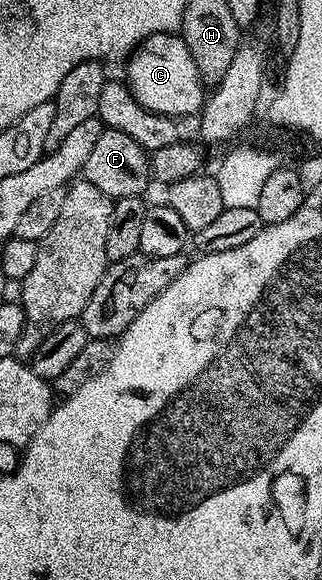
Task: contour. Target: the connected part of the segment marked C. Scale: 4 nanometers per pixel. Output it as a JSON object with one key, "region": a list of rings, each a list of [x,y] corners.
{"region":[[[178,33],[149,36],[131,51],[125,65],[125,85],[146,110],[151,110],[154,114],[165,114],[176,120],[183,120],[186,114],[198,115],[202,111],[205,83],[199,76],[197,64],[193,64],[193,56],[185,40]]]}

